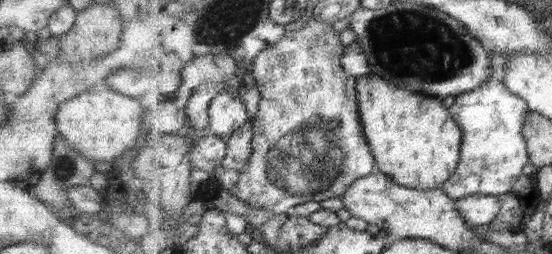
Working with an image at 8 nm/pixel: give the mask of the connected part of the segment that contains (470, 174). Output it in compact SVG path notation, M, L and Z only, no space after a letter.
M491 76L491 79L484 81L477 89L455 97L455 102L449 109L463 130L463 142L459 165L452 179L442 186L446 194L450 198L460 200L472 195L503 195L512 192L514 185L523 176L524 166L531 162L527 138L523 136L527 114L532 111L529 110L528 103L514 94L503 80L496 80Z

